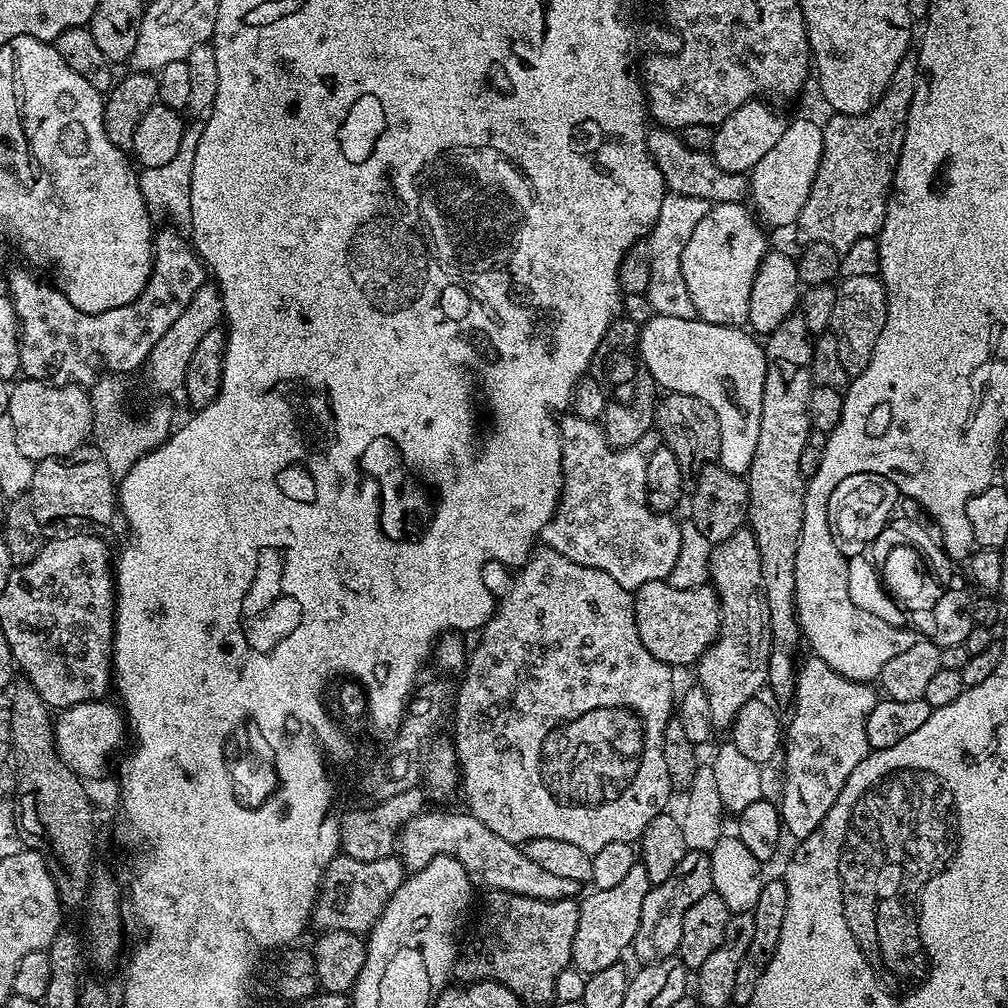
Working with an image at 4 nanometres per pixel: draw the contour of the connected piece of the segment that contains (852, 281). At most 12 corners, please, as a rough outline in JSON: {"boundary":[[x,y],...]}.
{"boundary":[[879,276],[835,285],[831,331],[851,378],[874,354],[888,313]]}

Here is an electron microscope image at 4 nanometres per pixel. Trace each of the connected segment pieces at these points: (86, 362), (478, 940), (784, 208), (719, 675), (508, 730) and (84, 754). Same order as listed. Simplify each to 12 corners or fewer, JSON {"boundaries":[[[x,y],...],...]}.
{"boundaries":[[[172,228],[142,294],[78,310],[28,272],[8,280],[20,372],[91,386],[125,374],[206,283]],[[483,893],[461,981],[553,1003],[580,905]],[[790,120],[749,173],[769,229],[799,221],[821,164],[823,125]],[[747,527],[709,554],[720,635],[696,661],[713,729],[768,682],[768,609]],[[537,547],[454,692],[467,811],[591,854],[674,792],[633,593]],[[103,699],[63,709],[56,752],[75,776],[103,774],[126,720]]]}

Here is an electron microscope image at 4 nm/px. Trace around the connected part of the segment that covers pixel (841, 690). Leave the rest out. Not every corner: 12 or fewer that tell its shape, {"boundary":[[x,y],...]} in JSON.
{"boundary":[[809,658],[786,724],[782,828],[814,834],[869,754],[878,692]]}

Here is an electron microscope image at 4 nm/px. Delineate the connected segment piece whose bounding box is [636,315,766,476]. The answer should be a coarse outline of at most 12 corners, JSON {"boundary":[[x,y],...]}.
{"boundary":[[654,315],[636,347],[657,387],[714,410],[719,465],[747,475],[764,347],[738,326]]}

